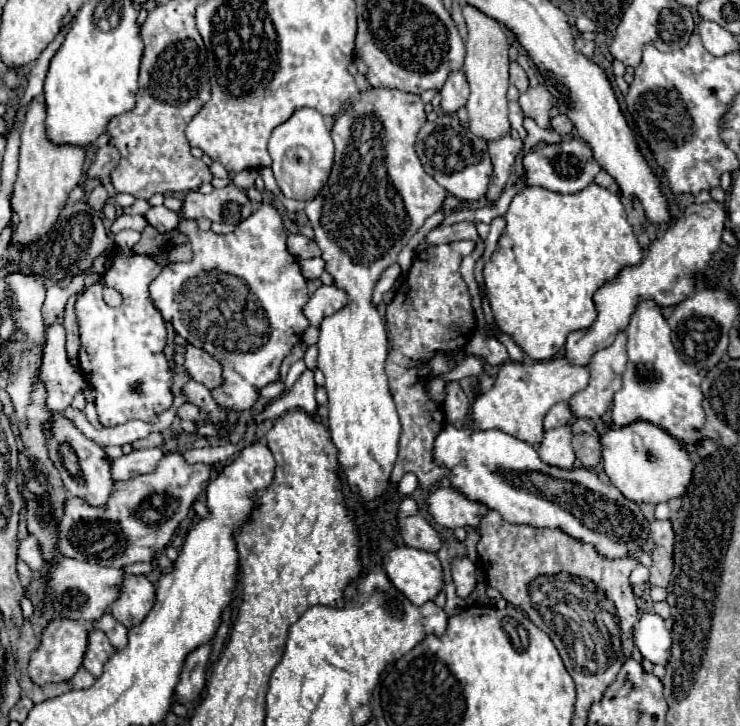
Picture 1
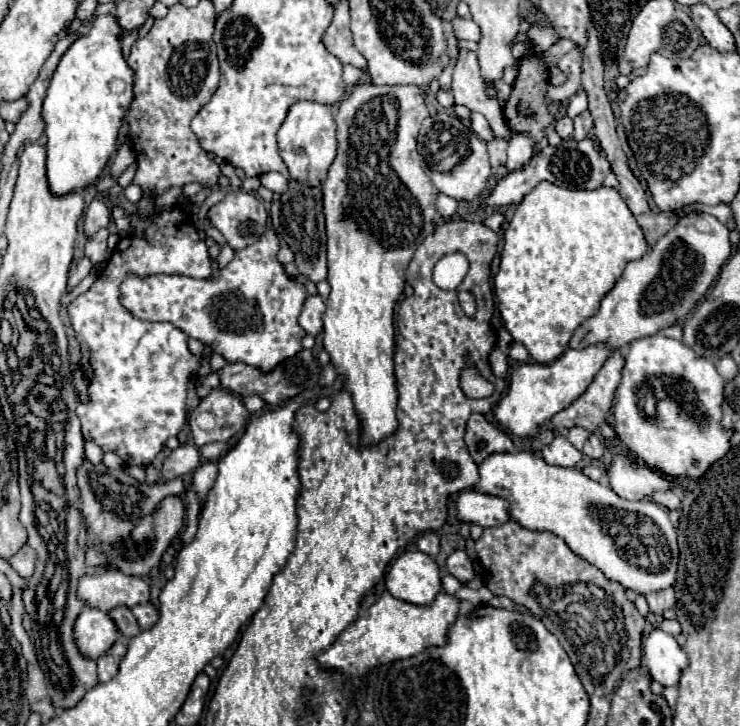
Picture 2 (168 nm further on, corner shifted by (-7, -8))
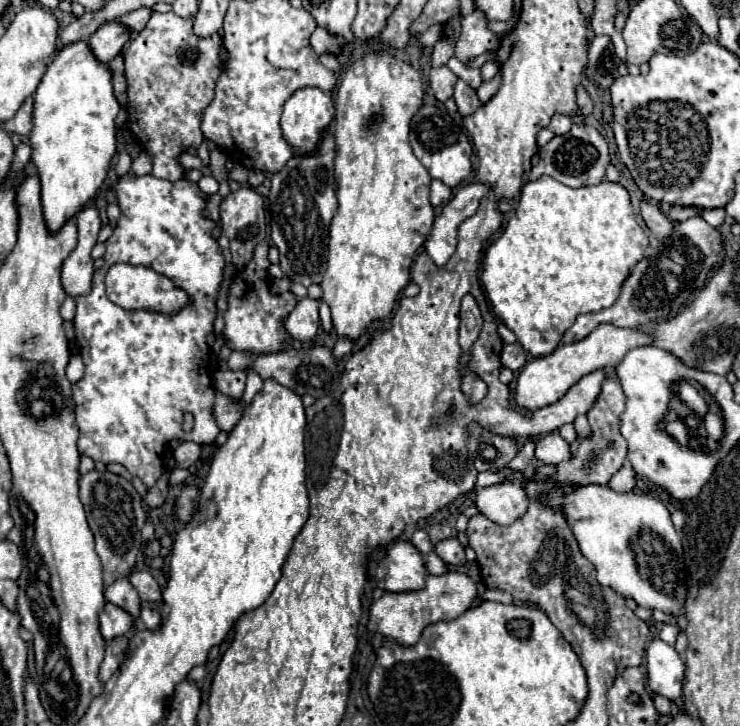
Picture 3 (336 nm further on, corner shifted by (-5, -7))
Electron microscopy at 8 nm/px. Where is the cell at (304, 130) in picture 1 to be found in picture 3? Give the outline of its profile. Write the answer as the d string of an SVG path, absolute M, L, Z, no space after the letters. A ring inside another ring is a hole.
M303 87L297 89L283 107L281 115L281 129L285 139L293 145L295 153L315 153L325 129L331 125L335 119L335 107L333 107L333 97L327 91L321 91L317 87Z

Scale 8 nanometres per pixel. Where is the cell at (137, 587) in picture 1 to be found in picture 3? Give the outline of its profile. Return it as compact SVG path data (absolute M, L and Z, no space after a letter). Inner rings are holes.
M143 607L141 609L141 619L147 629L157 629L161 625L161 613L157 607Z

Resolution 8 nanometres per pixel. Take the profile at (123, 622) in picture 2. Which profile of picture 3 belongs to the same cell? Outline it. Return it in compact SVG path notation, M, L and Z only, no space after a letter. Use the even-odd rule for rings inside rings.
M121 577L113 585L109 585L105 589L105 599L113 605L119 605L121 609L127 609L135 619L139 617L139 595L129 577Z

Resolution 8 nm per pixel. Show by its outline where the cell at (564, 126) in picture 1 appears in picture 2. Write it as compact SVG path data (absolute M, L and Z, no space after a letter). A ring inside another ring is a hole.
M567 116L559 118L559 120L555 122L555 130L557 130L557 134L559 134L563 140L565 140L565 138L571 138L571 134L573 134L573 120L567 118Z

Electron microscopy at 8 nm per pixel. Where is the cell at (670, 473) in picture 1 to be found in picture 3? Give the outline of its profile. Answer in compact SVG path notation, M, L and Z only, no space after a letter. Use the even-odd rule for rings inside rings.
M625 463L609 481L609 487L617 493L625 493L631 491L635 487L635 471L631 469L629 463Z

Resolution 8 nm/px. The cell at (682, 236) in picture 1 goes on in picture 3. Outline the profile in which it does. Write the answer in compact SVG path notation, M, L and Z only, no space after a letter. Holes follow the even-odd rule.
M701 217L677 223L671 237L659 245L659 253L655 257L645 257L635 265L635 269L623 283L619 299L607 309L579 315L575 323L565 331L563 343L585 339L599 323L613 323L615 327L639 327L655 323L663 317L673 317L705 285L709 271L721 263L721 257L713 249L713 245L723 245L721 235L717 229L711 229L711 225L707 225L707 221L703 221Z

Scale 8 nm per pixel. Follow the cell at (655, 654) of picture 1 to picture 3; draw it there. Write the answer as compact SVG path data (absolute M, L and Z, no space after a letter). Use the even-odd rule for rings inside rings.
M655 639L647 647L647 685L655 695L663 695L671 701L681 697L681 681L685 675L685 663L677 651L661 639Z

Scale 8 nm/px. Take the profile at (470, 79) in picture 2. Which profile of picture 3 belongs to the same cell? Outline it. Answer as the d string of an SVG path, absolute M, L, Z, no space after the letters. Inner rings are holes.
M475 9L471 15L463 17L461 23L461 35L455 43L455 57L461 63L467 63L469 59L493 51L495 45L499 45L499 37L487 29L487 17L483 11Z

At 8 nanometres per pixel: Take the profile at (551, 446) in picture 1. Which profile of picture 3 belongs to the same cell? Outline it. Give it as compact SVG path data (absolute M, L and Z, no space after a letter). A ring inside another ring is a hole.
M553 431L543 439L539 437L535 441L535 457L547 465L557 465L567 457L571 457L571 451L569 451L569 445L561 439L561 435Z

